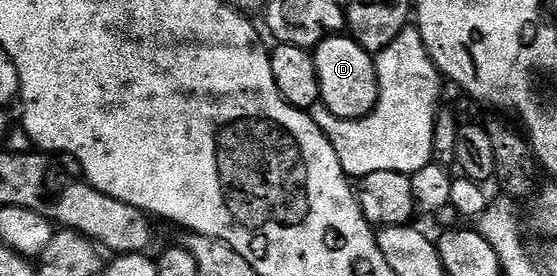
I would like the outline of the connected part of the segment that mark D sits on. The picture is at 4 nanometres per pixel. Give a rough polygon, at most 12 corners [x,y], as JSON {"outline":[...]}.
{"outline":[[350,35],[316,46],[321,102],[344,121],[380,98],[373,54]]}

